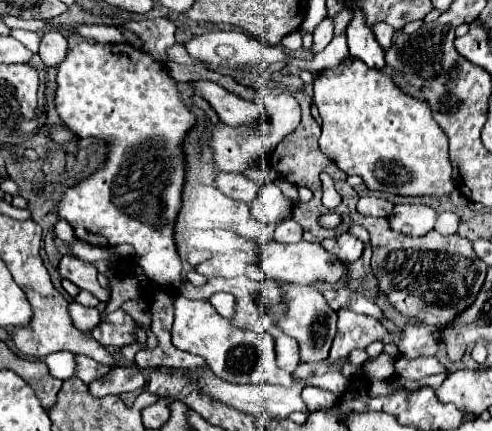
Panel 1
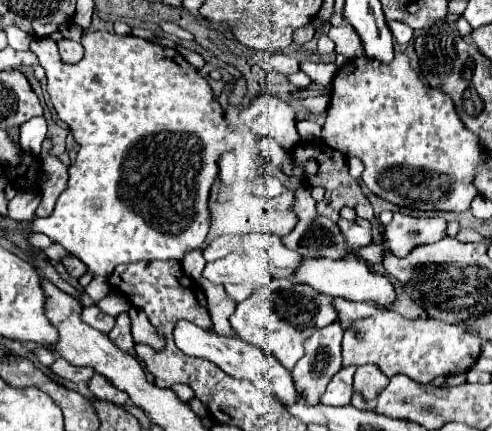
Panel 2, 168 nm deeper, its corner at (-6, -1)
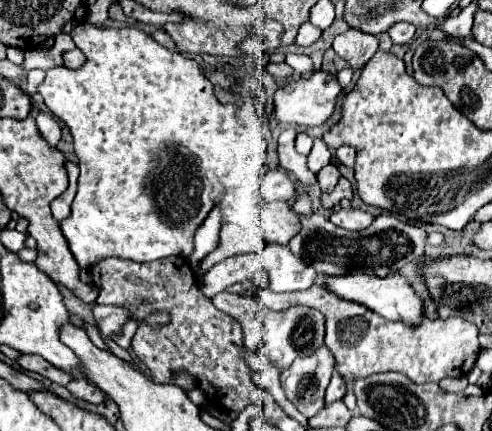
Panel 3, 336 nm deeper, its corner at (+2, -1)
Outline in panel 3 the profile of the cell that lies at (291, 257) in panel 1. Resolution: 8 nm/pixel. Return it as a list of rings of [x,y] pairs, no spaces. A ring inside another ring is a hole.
[[[368,274],[326,276],[324,278],[324,286],[328,288],[328,292],[332,292],[332,294],[344,298],[344,300],[352,300],[352,302],[368,306],[370,310],[378,312],[386,320],[400,320],[400,322],[406,322],[406,324],[418,324],[422,320],[422,300],[408,286],[406,278],[402,278],[398,274],[390,274],[386,278],[368,276]]]

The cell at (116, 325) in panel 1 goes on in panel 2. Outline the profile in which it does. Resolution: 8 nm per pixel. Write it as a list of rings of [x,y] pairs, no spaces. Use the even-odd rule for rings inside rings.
[[[120,314],[120,316],[116,318],[116,326],[114,326],[114,330],[112,330],[108,336],[110,336],[110,340],[112,340],[120,350],[124,350],[124,352],[128,352],[128,350],[134,348],[128,314]]]

